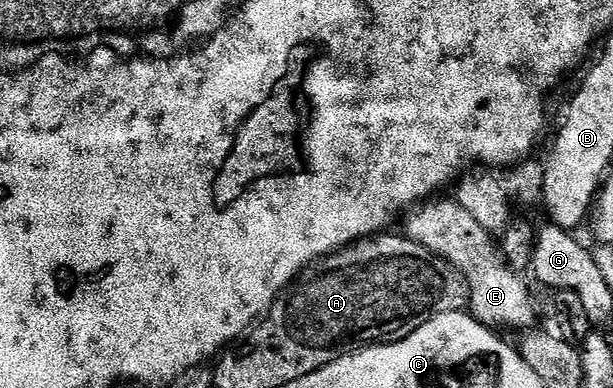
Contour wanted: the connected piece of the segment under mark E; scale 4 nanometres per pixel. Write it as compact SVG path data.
M438 196L435 197L433 200L427 200L411 209L409 213L405 215L404 223L406 222L406 230L404 229L405 237L410 238L416 244L424 244L427 250L430 251L432 254L437 254L438 257L444 259L446 262L451 262L456 269L458 269L463 278L466 280L467 286L470 288L470 300L468 303L468 310L469 313L473 314L475 318L478 319L479 322L483 322L484 325L491 327L491 328L499 328L498 326L507 326L510 330L518 330L517 332L526 332L531 329L530 326L534 322L534 302L530 299L530 290L528 287L522 283L523 275L521 273L515 272L510 269L507 261L505 258L502 257L499 247L497 245L494 246L492 243L492 235L488 233L487 230L484 228L480 228L480 223L473 218L467 211L459 204L453 197L450 198L442 198L446 196Z

